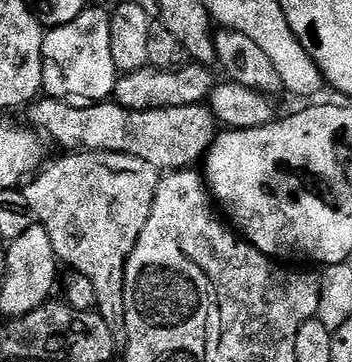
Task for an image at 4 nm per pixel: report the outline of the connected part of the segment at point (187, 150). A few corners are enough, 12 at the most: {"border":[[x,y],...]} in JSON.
{"border":[[40,97],[27,122],[60,149],[122,153],[160,173],[218,134],[199,103],[135,111]]}

